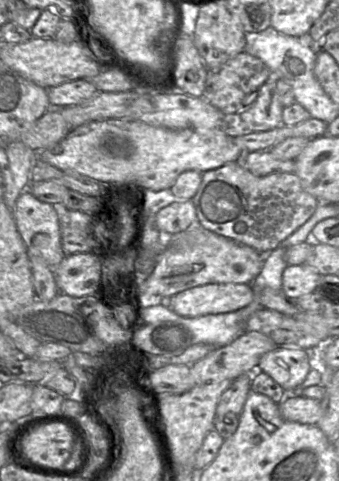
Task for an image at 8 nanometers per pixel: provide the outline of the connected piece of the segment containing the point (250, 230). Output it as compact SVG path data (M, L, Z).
M239 161L203 172L201 184L192 201L196 209L197 224L213 233L248 245L261 254L268 254L279 247L283 240L314 214L319 205L319 201L303 188L295 173L275 172L256 176L245 169Z

